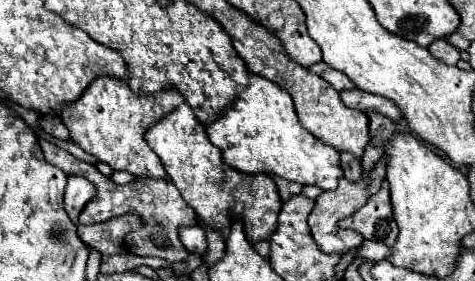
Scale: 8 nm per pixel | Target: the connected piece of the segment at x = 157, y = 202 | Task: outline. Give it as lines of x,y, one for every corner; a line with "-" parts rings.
39,140
39,146
45,154
45,160
57,168
61,168
65,174
77,174
77,176
85,176
89,178
95,186
97,186
97,198
93,198
81,212
79,222
81,224
97,224
97,222
107,222
111,218
119,218
125,214
135,214
143,220
143,226
135,232
127,234
125,240
125,250
137,256
157,256
157,258
165,258
169,262
179,262
185,260
189,256
189,252
185,250
185,246
179,240
179,226
191,226
197,224
195,220
195,210
191,206
187,206
187,202
183,200
181,192
177,190
177,186
163,178
139,178
133,180
131,184
119,186
115,184
111,178
103,176
93,164
85,164
81,160
77,160
73,154
69,154
67,150
59,148
57,144
49,142
49,140

